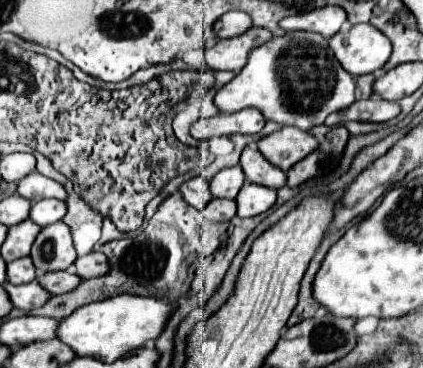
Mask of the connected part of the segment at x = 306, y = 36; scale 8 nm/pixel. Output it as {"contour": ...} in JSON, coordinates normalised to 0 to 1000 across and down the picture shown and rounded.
{"contour":[[[686,84],[671,101],[648,101],[629,122],[596,133],[582,182],[511,253],[506,280],[525,307],[600,291],[638,329],[728,356],[761,340],[780,307],[823,296],[842,274],[837,242],[842,226],[832,204],[804,182],[775,128],[775,106],[752,90]]]}

